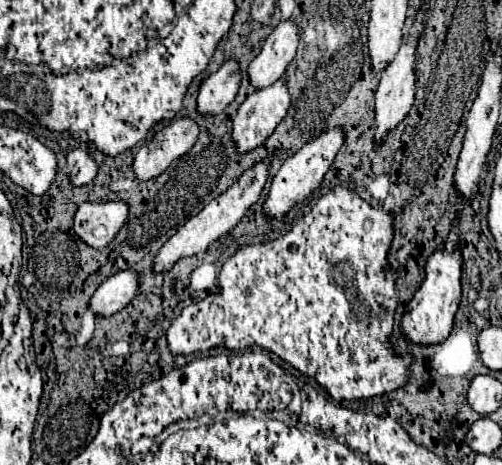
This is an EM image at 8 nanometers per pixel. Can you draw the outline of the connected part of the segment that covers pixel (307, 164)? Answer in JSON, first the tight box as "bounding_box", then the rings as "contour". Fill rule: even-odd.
{"bounding_box":[262,128,344,220],"contour":[[[332,128],[326,134],[318,136],[316,140],[308,142],[304,148],[300,148],[294,156],[290,156],[282,168],[278,170],[278,174],[272,178],[272,186],[270,192],[262,204],[262,212],[268,220],[282,220],[298,202],[306,200],[322,182],[324,174],[328,172],[330,164],[334,162],[334,156],[338,152],[338,148],[344,142],[344,132],[340,128]]]}

